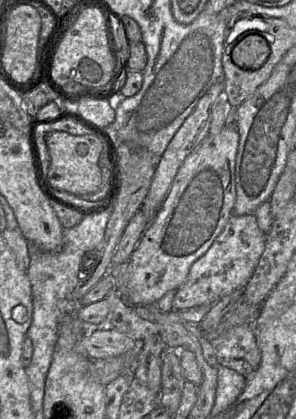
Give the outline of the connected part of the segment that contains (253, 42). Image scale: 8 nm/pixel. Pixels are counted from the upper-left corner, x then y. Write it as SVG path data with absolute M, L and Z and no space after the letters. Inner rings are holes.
M250 34L233 48L231 58L239 68L252 71L261 68L270 53L270 45L263 36Z

